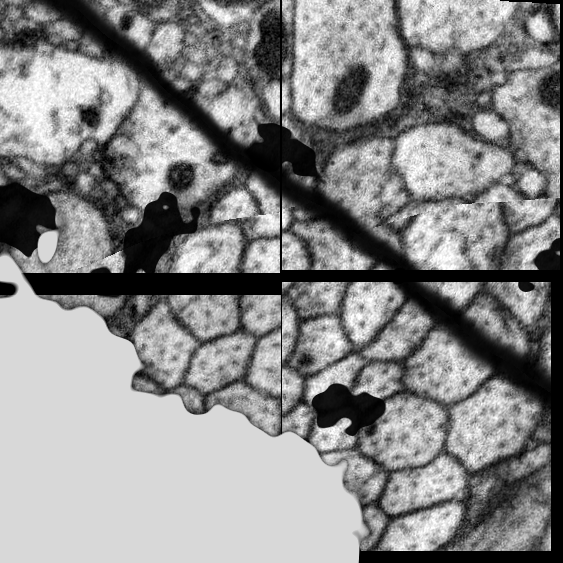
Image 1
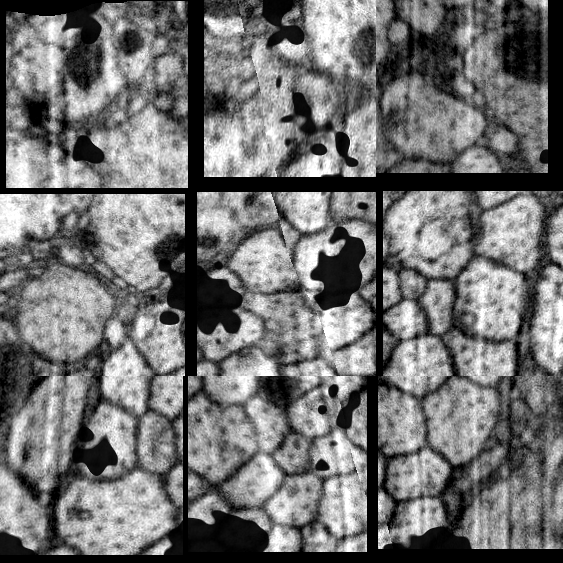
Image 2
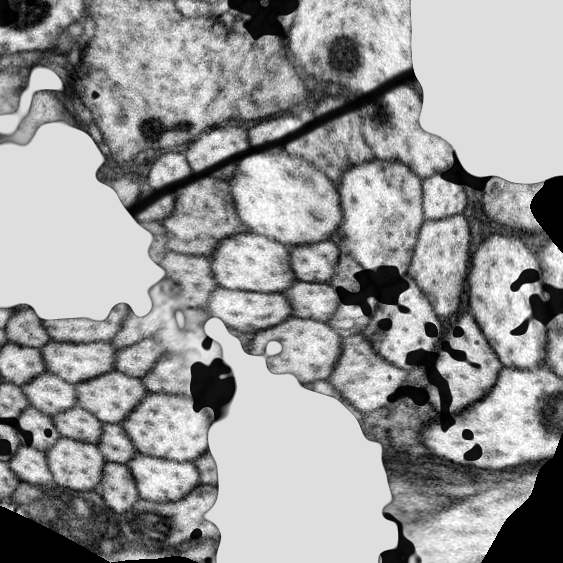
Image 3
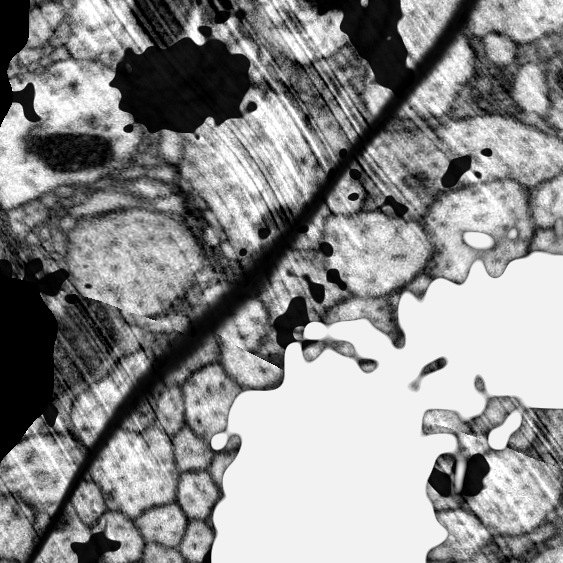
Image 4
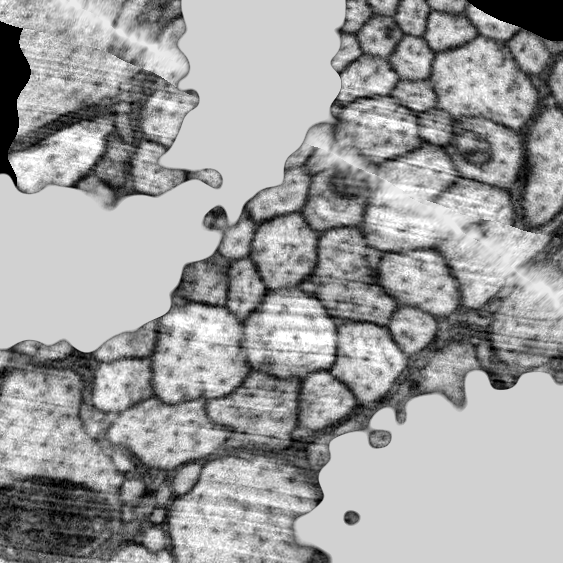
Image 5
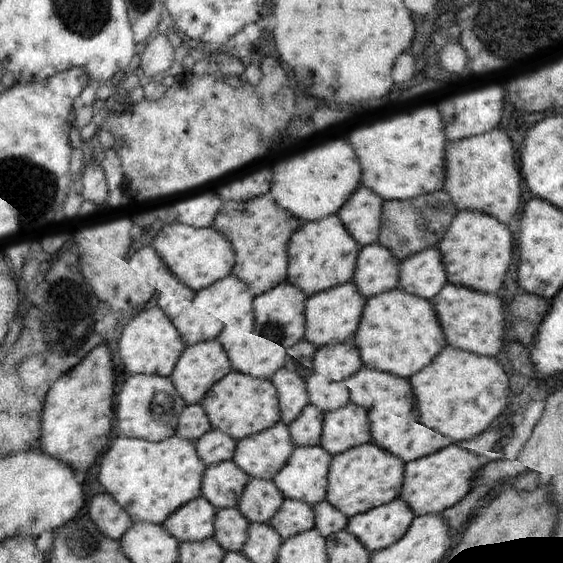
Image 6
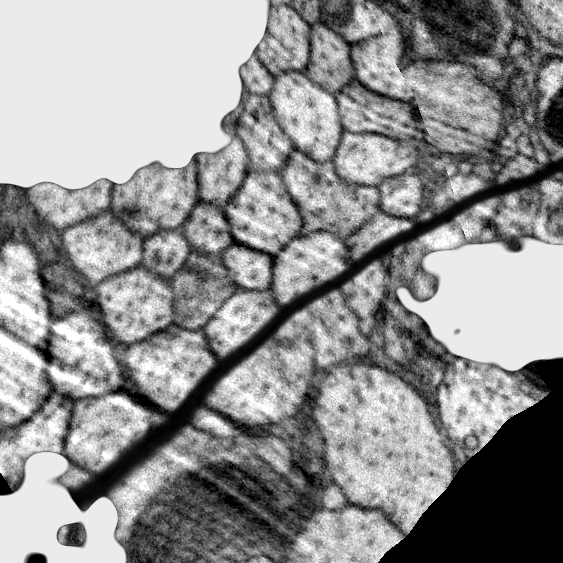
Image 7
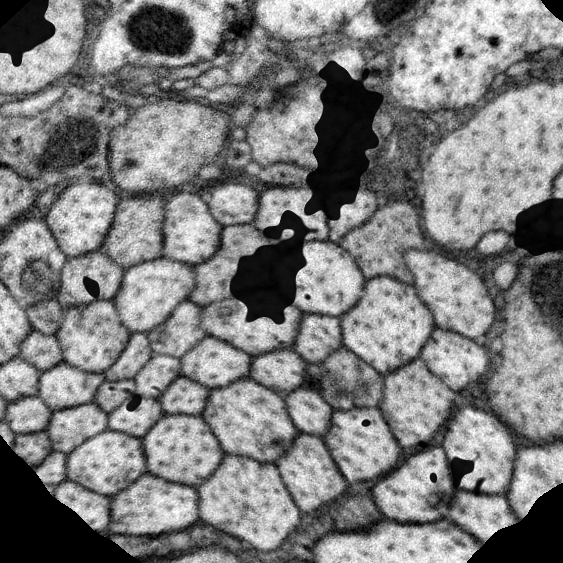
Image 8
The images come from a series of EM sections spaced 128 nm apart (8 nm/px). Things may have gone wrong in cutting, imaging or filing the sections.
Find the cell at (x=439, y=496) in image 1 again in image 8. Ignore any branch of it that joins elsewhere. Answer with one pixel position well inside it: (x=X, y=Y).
(x=147, y=507)

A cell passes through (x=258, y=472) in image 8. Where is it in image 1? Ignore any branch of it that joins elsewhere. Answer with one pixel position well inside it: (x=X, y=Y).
(x=493, y=425)

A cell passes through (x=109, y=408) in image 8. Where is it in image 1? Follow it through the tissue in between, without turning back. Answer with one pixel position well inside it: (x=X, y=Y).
(x=298, y=427)

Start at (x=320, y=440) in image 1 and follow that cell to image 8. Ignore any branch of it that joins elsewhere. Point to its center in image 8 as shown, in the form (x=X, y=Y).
(x=135, y=416)

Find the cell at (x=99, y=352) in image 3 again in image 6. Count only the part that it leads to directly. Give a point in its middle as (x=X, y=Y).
(x=261, y=456)

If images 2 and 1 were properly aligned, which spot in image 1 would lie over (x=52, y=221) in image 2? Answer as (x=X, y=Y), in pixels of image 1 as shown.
(x=76, y=133)

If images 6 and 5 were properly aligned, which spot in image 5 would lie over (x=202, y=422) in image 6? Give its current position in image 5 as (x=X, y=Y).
(x=426, y=119)

